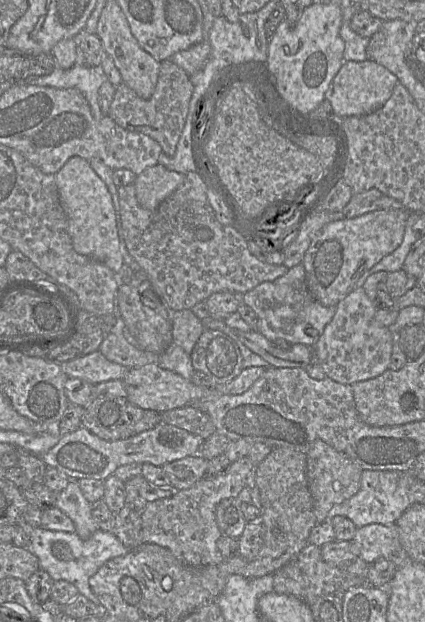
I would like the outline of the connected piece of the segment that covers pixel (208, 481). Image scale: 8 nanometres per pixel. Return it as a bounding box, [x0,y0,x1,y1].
[141,456,255,567]

